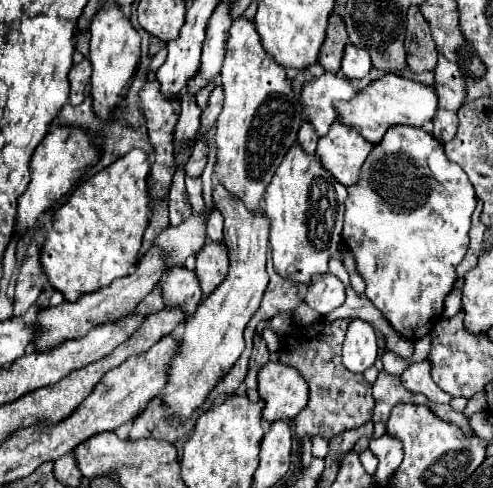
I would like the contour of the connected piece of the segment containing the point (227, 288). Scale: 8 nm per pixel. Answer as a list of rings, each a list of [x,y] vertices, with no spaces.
[[[222,185],[214,187],[214,203],[224,215],[224,245],[228,247],[230,269],[216,293],[206,297],[196,313],[188,317],[184,335],[180,339],[180,353],[176,353],[176,361],[172,361],[172,369],[168,369],[168,385],[164,387],[164,393],[160,393],[166,415],[176,417],[180,423],[188,421],[190,415],[204,405],[208,393],[238,361],[240,353],[244,351],[244,327],[260,307],[264,289],[268,285],[268,219],[262,213],[252,215],[248,209],[244,209],[244,203],[236,195],[226,193]]]

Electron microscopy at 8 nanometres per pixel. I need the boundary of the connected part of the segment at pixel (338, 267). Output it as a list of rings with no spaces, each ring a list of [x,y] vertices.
[[[332,257],[332,261],[328,261],[328,271],[330,271],[332,275],[336,275],[336,277],[344,283],[345,287],[351,287],[351,283],[348,281],[348,273],[346,273],[346,269],[344,269],[344,265],[342,265],[340,259]]]

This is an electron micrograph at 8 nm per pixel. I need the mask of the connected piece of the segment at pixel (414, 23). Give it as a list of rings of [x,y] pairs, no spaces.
[[[418,7],[408,9],[408,27],[406,27],[406,59],[412,73],[432,71],[436,67],[438,51],[430,35],[430,27],[424,21]]]

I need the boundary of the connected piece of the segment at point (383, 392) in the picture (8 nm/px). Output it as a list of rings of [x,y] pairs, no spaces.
[[[380,371],[378,379],[374,383],[374,401],[376,401],[376,409],[374,409],[372,421],[386,423],[392,407],[398,403],[414,401],[414,393],[404,389],[404,385],[400,383],[400,377],[388,375],[386,371]]]

